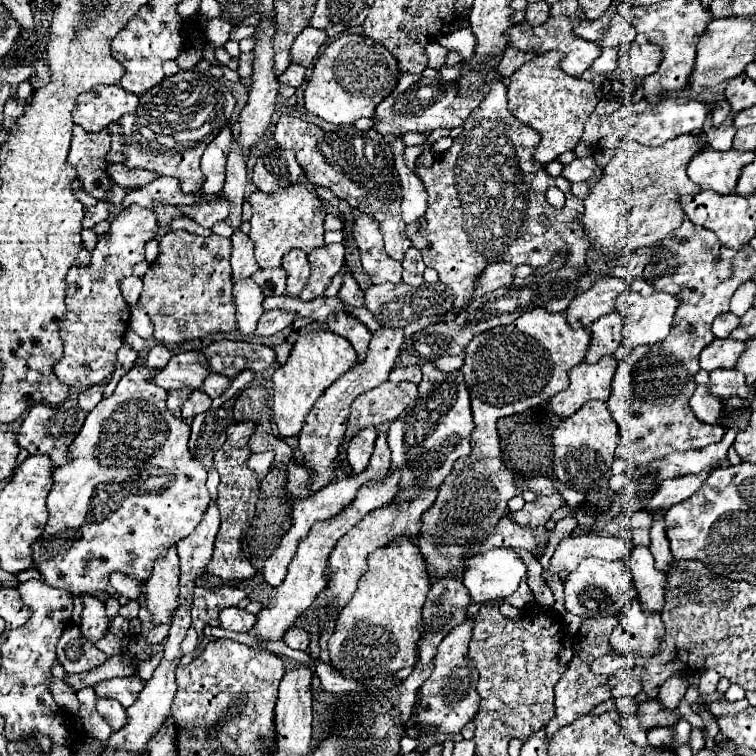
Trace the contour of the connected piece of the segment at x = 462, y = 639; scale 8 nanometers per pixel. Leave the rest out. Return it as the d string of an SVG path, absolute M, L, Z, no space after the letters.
M467 618L461 626L453 628L443 642L437 648L437 654L433 658L433 674L427 678L427 682L419 688L417 704L415 704L415 716L419 716L419 728L425 734L457 734L461 728L475 716L479 694L477 694L477 682L479 674L475 666L465 658L471 630L473 630L473 618Z

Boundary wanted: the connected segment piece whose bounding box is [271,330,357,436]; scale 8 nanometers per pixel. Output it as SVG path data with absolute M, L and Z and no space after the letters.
M329 330L309 332L297 338L293 350L283 366L279 366L273 380L273 418L281 436L297 436L305 424L305 416L311 412L315 400L349 368L357 362L357 352L343 338Z

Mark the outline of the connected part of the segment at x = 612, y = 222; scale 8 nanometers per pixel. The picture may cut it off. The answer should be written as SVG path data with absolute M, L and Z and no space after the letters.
M683 134L661 146L643 146L635 140L621 140L613 158L603 168L601 178L585 198L585 210L577 216L583 232L591 240L591 248L599 256L619 258L625 248L635 252L637 248L651 246L677 230L685 214L677 202L681 194L695 194L701 188L689 180L685 168L695 152L703 146L693 140L693 134Z

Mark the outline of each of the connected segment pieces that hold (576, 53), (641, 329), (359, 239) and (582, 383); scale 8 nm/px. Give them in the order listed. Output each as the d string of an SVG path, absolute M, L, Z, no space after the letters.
M553 16L551 20L547 20L543 26L529 26L529 24L515 24L507 30L507 48L515 48L515 50L521 50L521 52L547 52L547 50L559 50L565 54L565 58L561 60L561 68L565 70L565 74L569 76L581 76L591 64L593 60L601 54L601 48L595 44L595 42L587 42L583 38L577 38L573 34L573 28L571 28L571 22L565 18L565 16Z
M625 290L617 296L617 312L625 320L625 340L629 348L655 344L667 338L675 310L679 306L679 296L667 292L655 292L647 298Z
M351 208L351 214L353 214L353 240L361 252L361 264L369 274L371 282L373 284L401 282L401 262L387 256L377 220L359 212L357 208Z
M605 356L597 364L577 364L569 372L569 388L549 400L551 410L561 418L569 418L589 400L607 400L611 394L615 368L617 362L613 356Z

